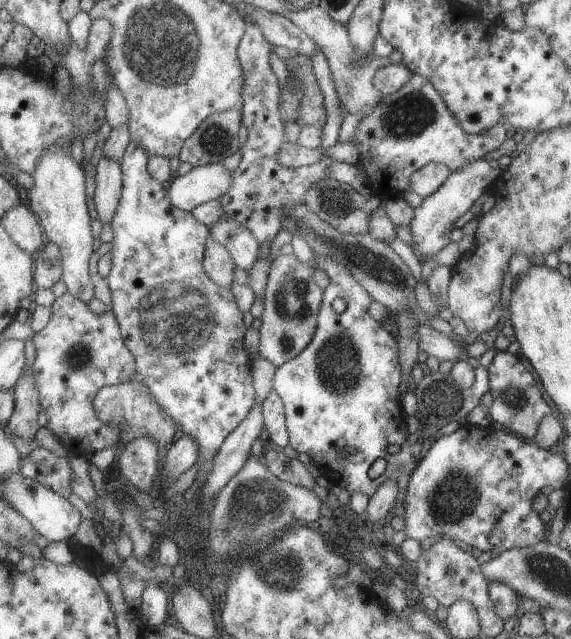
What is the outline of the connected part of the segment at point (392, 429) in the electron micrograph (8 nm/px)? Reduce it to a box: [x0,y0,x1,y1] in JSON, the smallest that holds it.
[272,256,421,518]

